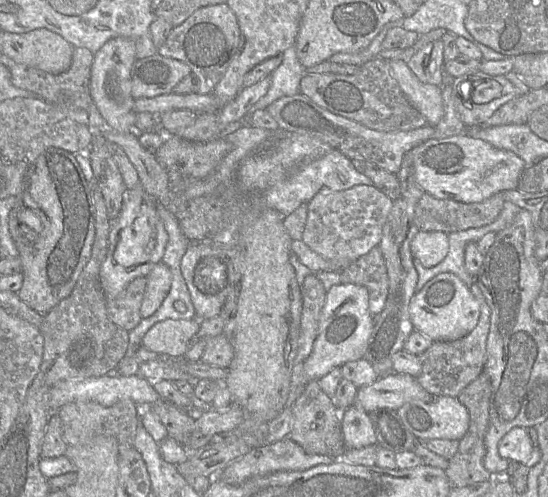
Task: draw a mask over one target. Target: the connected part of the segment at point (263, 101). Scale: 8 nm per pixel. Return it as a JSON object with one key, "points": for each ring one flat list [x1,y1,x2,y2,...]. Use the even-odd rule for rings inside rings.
{"points":[[295,45,283,52,280,66,271,74,271,85,266,95,260,98,249,110,242,122,248,125,248,118,257,110,265,110,269,105,284,96,300,93,300,80,306,69,300,64]]}

